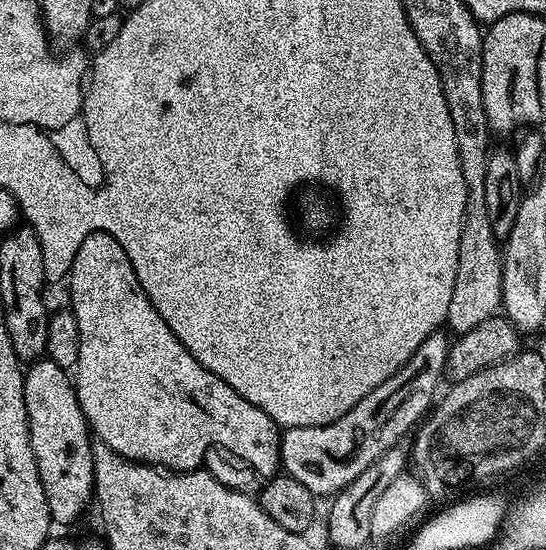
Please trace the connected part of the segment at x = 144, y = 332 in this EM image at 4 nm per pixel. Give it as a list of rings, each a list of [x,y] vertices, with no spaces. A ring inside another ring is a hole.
[[[97,230],[96,233],[86,237],[84,244],[80,244],[74,262],[70,266],[69,282],[70,303],[68,306],[80,332],[80,356],[72,381],[74,389],[78,391],[78,403],[86,417],[86,425],[90,427],[93,437],[97,441],[108,444],[108,448],[112,448],[120,456],[129,458],[131,462],[144,462],[151,466],[168,466],[172,470],[199,469],[203,465],[202,446],[223,446],[228,453],[235,454],[242,462],[247,462],[262,477],[262,480],[269,480],[279,473],[282,460],[279,426],[267,414],[260,412],[260,408],[248,404],[248,400],[244,400],[244,396],[240,396],[240,392],[236,392],[236,388],[228,388],[228,384],[224,384],[224,380],[220,380],[220,376],[208,372],[208,368],[199,364],[192,356],[192,352],[188,352],[188,348],[184,348],[184,344],[180,344],[180,340],[176,340],[172,328],[168,328],[168,324],[164,324],[160,312],[156,312],[156,308],[148,300],[144,288],[140,288],[140,280],[136,280],[132,260],[128,260],[124,248],[120,248],[120,244],[116,244],[116,240],[112,236]]]

